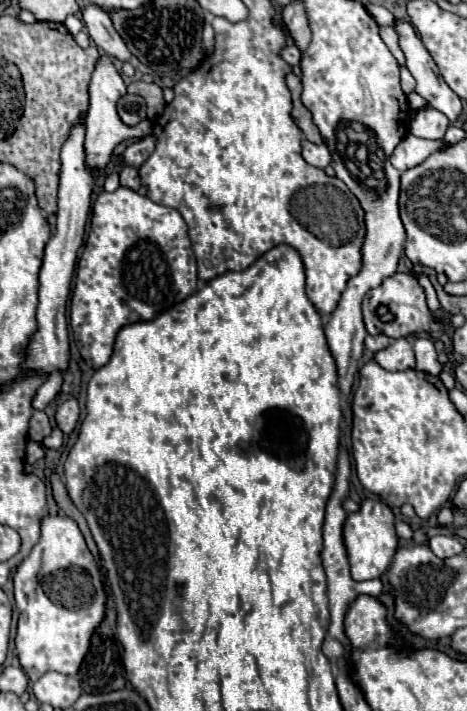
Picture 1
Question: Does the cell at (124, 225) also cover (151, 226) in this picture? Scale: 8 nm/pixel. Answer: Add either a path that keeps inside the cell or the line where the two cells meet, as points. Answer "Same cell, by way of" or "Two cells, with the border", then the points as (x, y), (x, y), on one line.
Same cell, by way of (137, 219)

